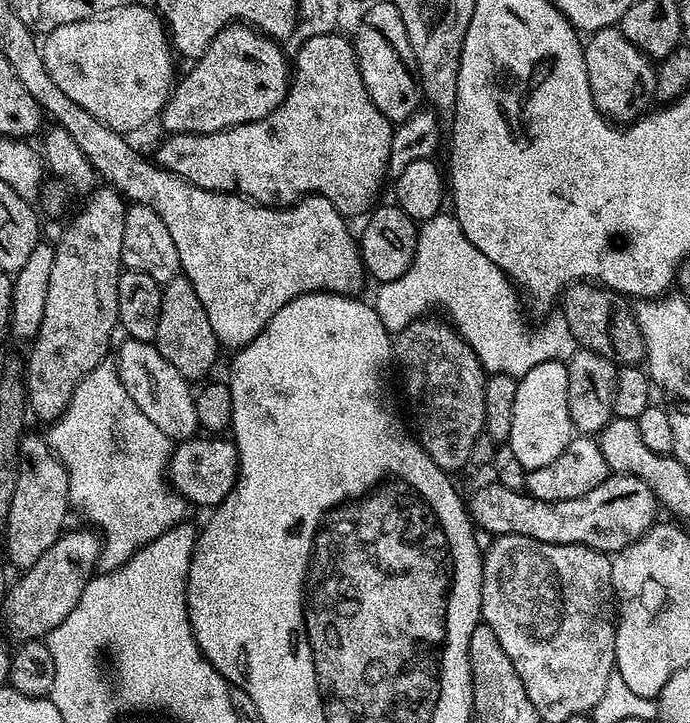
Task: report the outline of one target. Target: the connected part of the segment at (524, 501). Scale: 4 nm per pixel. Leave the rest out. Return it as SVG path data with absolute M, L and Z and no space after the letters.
M609 474L601 484L594 486L594 490L590 490L590 494L558 502L546 502L529 496L527 491L515 492L503 488L499 482L491 483L478 489L472 500L470 496L466 507L473 525L481 533L489 532L492 538L518 534L538 542L581 544L605 554L617 554L623 553L638 538L648 533L657 519L656 496L650 486L646 486L646 482L637 476Z

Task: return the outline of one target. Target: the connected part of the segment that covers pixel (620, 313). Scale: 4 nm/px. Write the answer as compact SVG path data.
M577 281L561 293L560 311L566 315L567 323L576 338L580 348L588 349L592 353L601 354L607 360L620 366L636 366L645 359L644 339L641 328L637 324L635 311L625 296L608 291L601 285L587 281Z

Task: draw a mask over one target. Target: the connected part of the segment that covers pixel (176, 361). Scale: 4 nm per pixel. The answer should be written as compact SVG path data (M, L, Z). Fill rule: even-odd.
M183 274L175 276L162 288L162 310L158 314L158 334L155 338L156 349L190 382L203 381L208 371L216 364L216 355L222 352L222 345L206 318L206 309L198 299L192 283Z

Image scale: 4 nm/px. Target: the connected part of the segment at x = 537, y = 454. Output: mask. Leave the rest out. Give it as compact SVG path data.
M554 360L538 362L538 366L523 369L516 385L518 394L514 394L514 418L510 422L506 447L514 450L514 458L522 462L525 470L550 466L550 462L554 462L554 458L558 458L574 438L568 401L570 378L567 363Z

